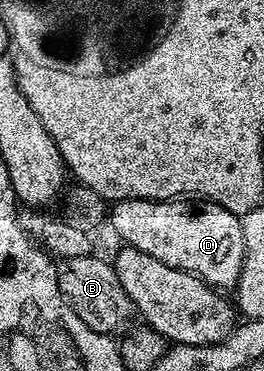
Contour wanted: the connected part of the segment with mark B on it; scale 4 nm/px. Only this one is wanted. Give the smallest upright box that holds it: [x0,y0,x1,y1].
[56,253,134,336]

